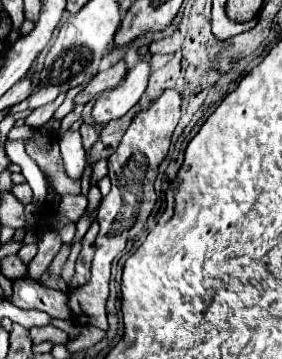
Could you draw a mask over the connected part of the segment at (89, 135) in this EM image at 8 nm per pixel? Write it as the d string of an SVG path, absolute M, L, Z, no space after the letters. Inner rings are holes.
M81 125L81 137L83 137L83 147L85 147L85 151L89 151L91 149L91 145L97 141L97 131L93 129L93 127L89 127L89 125Z

